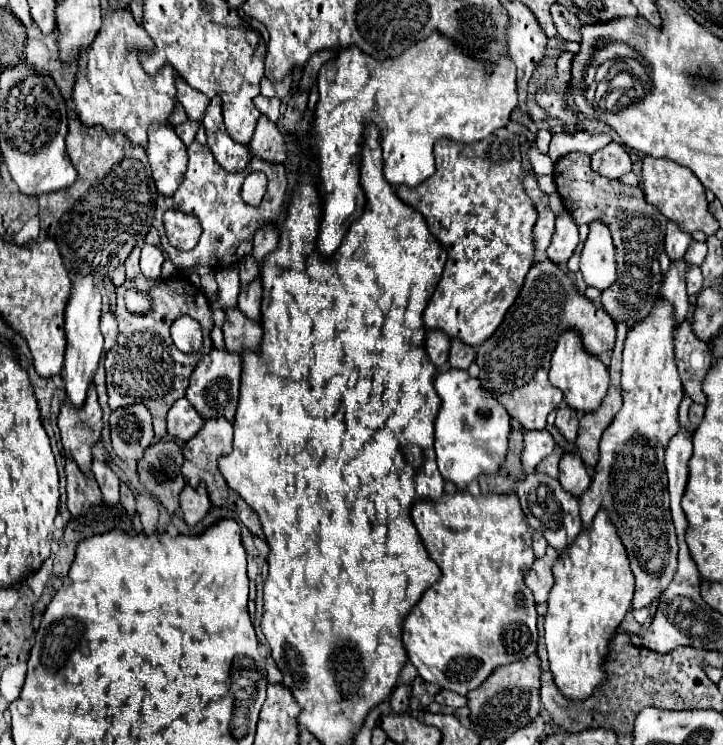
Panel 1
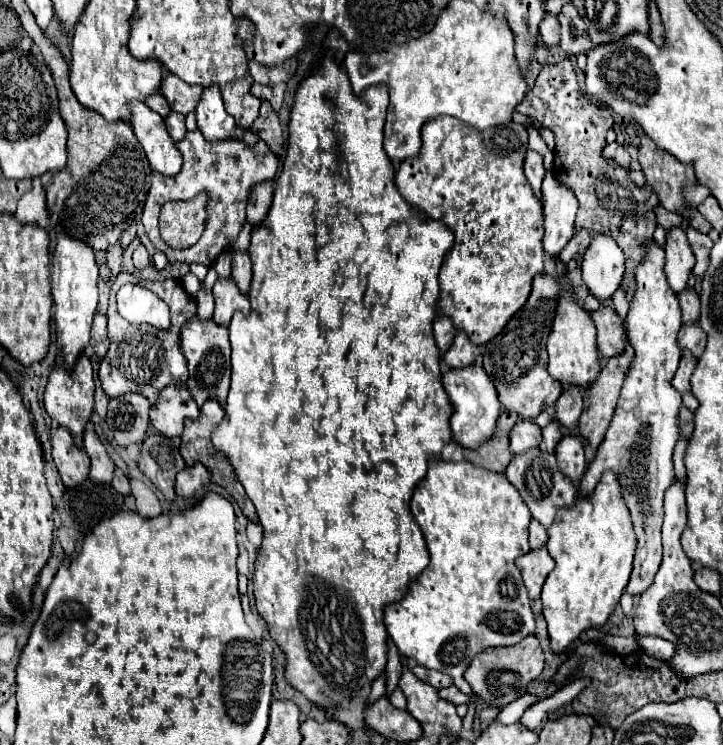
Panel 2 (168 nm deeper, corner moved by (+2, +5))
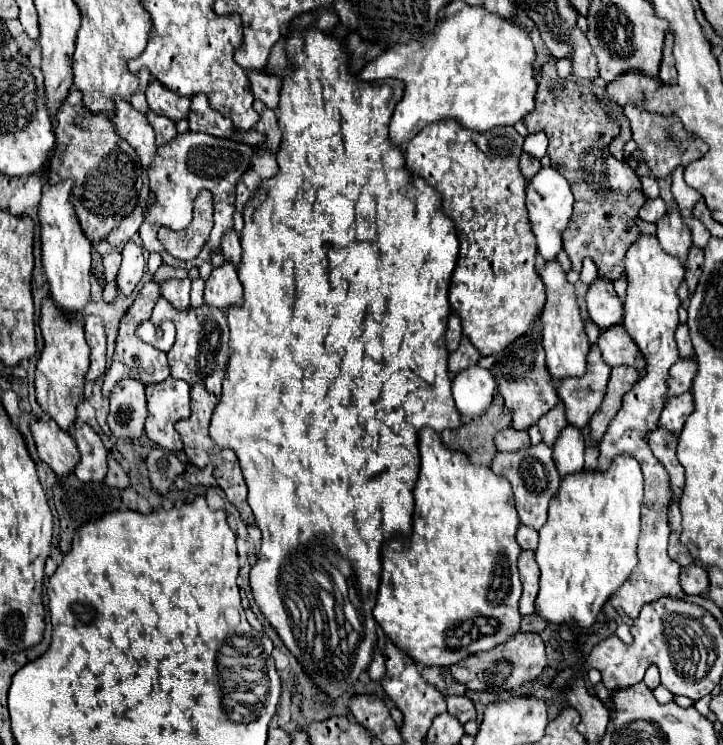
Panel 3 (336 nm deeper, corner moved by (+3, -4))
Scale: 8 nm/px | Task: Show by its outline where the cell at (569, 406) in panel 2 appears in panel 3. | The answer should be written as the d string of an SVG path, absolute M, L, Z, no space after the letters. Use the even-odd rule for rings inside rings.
M592 345L588 353L586 375L564 379L558 389L558 395L566 407L566 419L570 425L582 429L590 421L592 413L602 403L608 377L610 377L610 369L602 361L596 345Z

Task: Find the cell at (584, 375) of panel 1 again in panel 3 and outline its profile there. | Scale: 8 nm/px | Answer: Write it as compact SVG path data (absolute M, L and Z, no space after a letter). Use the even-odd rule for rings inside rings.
M558 261L546 263L538 273L546 285L546 305L542 311L542 345L546 351L546 369L554 379L560 381L566 377L582 377L586 373L590 341L586 337L584 321L578 311L574 285L566 281L566 273L562 271Z

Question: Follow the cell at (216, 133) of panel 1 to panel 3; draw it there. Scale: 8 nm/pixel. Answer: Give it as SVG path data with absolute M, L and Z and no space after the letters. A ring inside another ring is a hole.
M202 93L192 97L188 123L190 123L190 131L210 133L210 135L224 137L224 139L232 139L232 135L234 135L232 121L228 121L226 117L216 113L216 109L212 109L208 105L208 97L204 97Z

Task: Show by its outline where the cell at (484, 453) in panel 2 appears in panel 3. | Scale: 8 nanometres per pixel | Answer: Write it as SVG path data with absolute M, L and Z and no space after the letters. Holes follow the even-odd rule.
M500 395L494 397L486 415L476 421L462 423L456 431L444 431L440 437L452 451L462 451L474 465L490 467L492 457L498 453L494 435L512 423L510 411L504 407Z

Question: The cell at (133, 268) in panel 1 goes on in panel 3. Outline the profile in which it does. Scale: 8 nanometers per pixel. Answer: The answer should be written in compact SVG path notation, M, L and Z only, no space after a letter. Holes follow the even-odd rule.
M136 207L136 209L118 225L118 229L114 229L114 231L108 235L106 241L108 241L112 247L118 247L120 243L130 241L132 235L137 233L142 225L142 219L144 219L144 213L142 213L140 207Z

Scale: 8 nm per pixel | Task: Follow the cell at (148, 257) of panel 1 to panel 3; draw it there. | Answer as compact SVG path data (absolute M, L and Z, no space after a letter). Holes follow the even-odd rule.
M128 241L122 251L122 265L120 265L120 273L118 273L118 287L122 293L128 295L134 291L134 287L138 285L138 281L142 277L144 267L146 267L146 261L142 255L142 247Z

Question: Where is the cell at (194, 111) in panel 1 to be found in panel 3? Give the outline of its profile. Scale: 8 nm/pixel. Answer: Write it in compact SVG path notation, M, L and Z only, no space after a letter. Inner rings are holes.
M156 79L150 81L150 85L146 89L146 99L148 99L150 109L156 115L166 115L172 121L186 119L190 103L192 103L190 97L182 97L182 95L172 93L168 87L160 85L160 81L156 81Z

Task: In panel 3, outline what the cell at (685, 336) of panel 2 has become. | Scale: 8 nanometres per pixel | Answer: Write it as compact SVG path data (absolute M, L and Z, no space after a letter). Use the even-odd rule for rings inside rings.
M680 357L676 365L670 369L670 379L668 379L668 397L670 395L680 395L692 387L692 381L698 373L698 363L692 357Z

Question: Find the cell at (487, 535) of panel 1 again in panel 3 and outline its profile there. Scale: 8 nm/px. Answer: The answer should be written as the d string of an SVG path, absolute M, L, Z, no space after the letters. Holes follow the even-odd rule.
M424 429L420 431L420 475L414 487L414 501L416 501L416 509L414 509L414 527L412 527L412 537L408 541L404 539L392 539L382 547L382 583L380 583L380 591L378 591L378 601L374 607L374 619L378 621L378 625L384 629L384 633L392 639L392 643L402 649L404 653L408 653L414 663L422 665L422 667L450 667L460 663L464 657L470 657L474 653L480 651L488 651L494 649L496 645L502 645L504 641L508 641L510 637L514 637L520 631L520 621L522 615L518 611L518 601L522 595L522 583L518 579L518 567L516 561L520 557L520 545L516 541L516 531L520 527L520 517L516 513L514 507L514 497L512 497L512 487L508 485L508 481L504 477L494 475L490 469L486 467L476 467L472 465L464 453L460 451L448 451L442 443L442 439L430 431Z

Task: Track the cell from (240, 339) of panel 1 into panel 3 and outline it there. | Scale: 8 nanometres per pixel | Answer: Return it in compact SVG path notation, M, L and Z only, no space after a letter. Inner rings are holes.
M224 263L222 267L214 267L206 281L204 301L206 305L214 305L216 309L228 311L228 307L242 305L244 293L238 279L238 273L232 263Z

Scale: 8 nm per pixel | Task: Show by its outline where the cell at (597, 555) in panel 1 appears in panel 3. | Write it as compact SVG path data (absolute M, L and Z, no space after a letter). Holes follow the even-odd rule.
M618 455L608 471L580 471L564 477L560 491L550 503L548 521L540 529L536 561L540 567L540 593L536 597L536 615L548 625L592 627L612 593L620 589L626 577L636 567L636 545L640 537L640 505L644 493L644 479L640 465L630 455Z

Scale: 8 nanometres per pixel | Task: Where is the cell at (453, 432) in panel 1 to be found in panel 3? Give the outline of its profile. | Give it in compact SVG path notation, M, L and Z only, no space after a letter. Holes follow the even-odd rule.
M468 367L458 373L452 381L452 395L456 401L456 409L460 411L464 421L472 421L486 413L488 405L496 395L496 381L492 373L482 367Z

